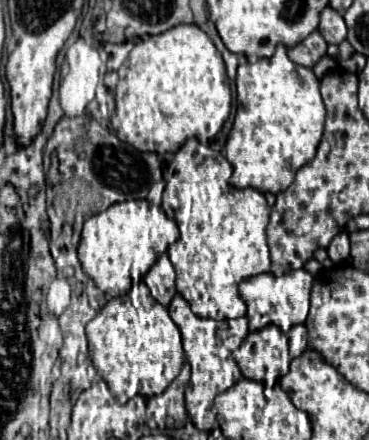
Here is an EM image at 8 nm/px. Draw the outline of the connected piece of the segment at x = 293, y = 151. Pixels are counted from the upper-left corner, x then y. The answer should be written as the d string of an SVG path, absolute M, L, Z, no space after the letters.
M278 45L272 57L240 65L236 87L238 87L238 111L236 111L234 127L224 147L224 155L234 167L230 183L240 189L252 187L262 193L266 191L280 193L288 189L288 185L294 181L296 171L302 165L306 165L310 159L314 159L318 143L322 139L326 109L320 97L320 81L316 79L312 69L292 63L286 55L286 47Z

